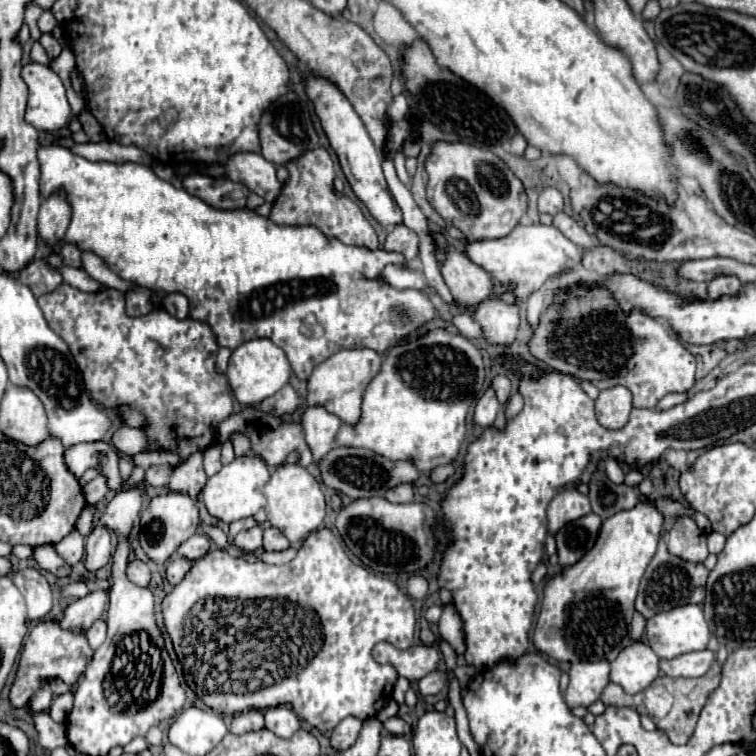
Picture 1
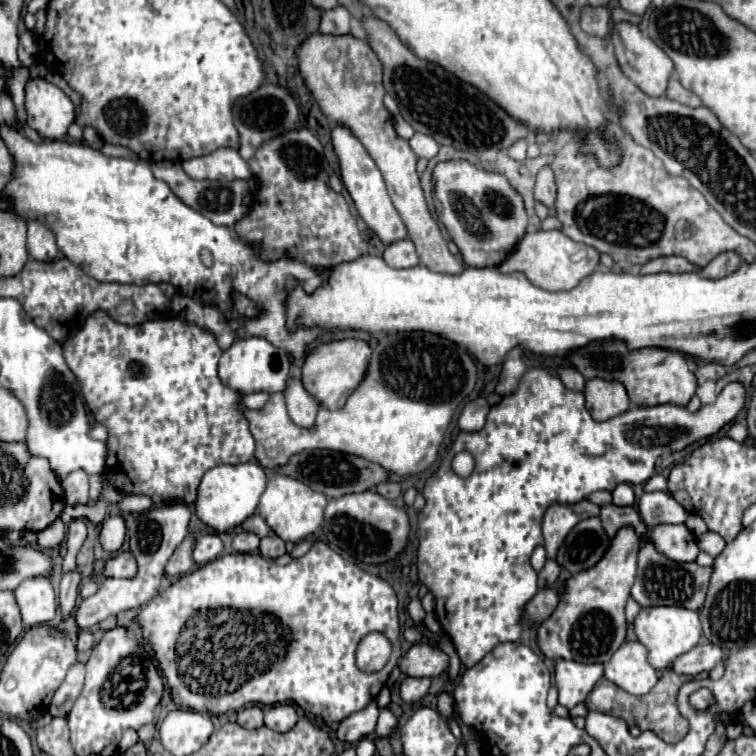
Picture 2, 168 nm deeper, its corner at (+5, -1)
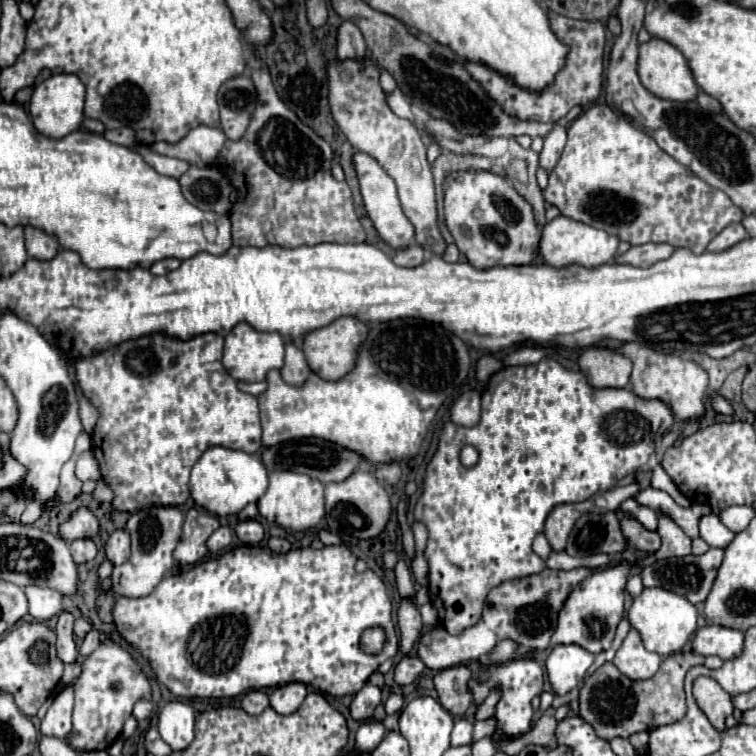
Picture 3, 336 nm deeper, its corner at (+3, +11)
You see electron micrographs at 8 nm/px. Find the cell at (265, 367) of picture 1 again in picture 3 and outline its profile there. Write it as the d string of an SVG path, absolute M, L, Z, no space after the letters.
M238 324L226 336L224 342L224 368L232 378L244 382L260 382L266 378L268 370L284 366L284 338L278 332L256 332L248 324Z

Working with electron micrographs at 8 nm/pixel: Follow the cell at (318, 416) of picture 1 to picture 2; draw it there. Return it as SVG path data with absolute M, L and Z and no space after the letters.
M290 378L288 386L284 390L286 396L286 404L288 404L288 414L292 418L294 424L298 424L300 428L314 428L316 422L316 412L318 412L318 402L304 390L300 380Z

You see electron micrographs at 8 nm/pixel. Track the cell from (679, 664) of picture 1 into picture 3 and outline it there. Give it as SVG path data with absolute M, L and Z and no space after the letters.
M708 624L700 628L692 640L692 650L702 656L720 656L722 660L732 660L742 654L744 632Z

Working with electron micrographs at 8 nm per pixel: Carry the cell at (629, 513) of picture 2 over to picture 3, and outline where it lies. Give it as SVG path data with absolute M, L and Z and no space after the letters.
M624 516L622 520L622 532L628 538L630 546L654 554L660 548L660 536L656 532L648 532L646 528L642 528L642 524L638 524L634 518Z

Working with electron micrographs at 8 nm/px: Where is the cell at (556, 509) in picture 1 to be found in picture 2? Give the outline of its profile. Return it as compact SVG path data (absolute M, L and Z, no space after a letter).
M580 500L576 504L552 504L542 522L542 534L544 534L544 548L547 558L555 559L556 552L566 538L566 534L584 518L598 516L598 506L590 500Z

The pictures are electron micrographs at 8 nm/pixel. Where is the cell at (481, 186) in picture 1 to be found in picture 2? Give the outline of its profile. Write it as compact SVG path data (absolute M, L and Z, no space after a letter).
M468 160L438 162L434 172L434 208L468 266L500 264L526 234L528 216L522 196L498 172L486 172Z

